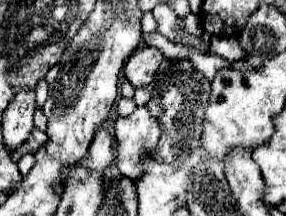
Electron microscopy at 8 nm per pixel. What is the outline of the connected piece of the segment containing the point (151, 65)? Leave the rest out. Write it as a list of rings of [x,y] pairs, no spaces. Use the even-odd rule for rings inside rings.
[[[142,47],[126,61],[124,77],[130,81],[132,87],[146,87],[154,81],[158,63],[162,63],[162,51],[156,47]]]

